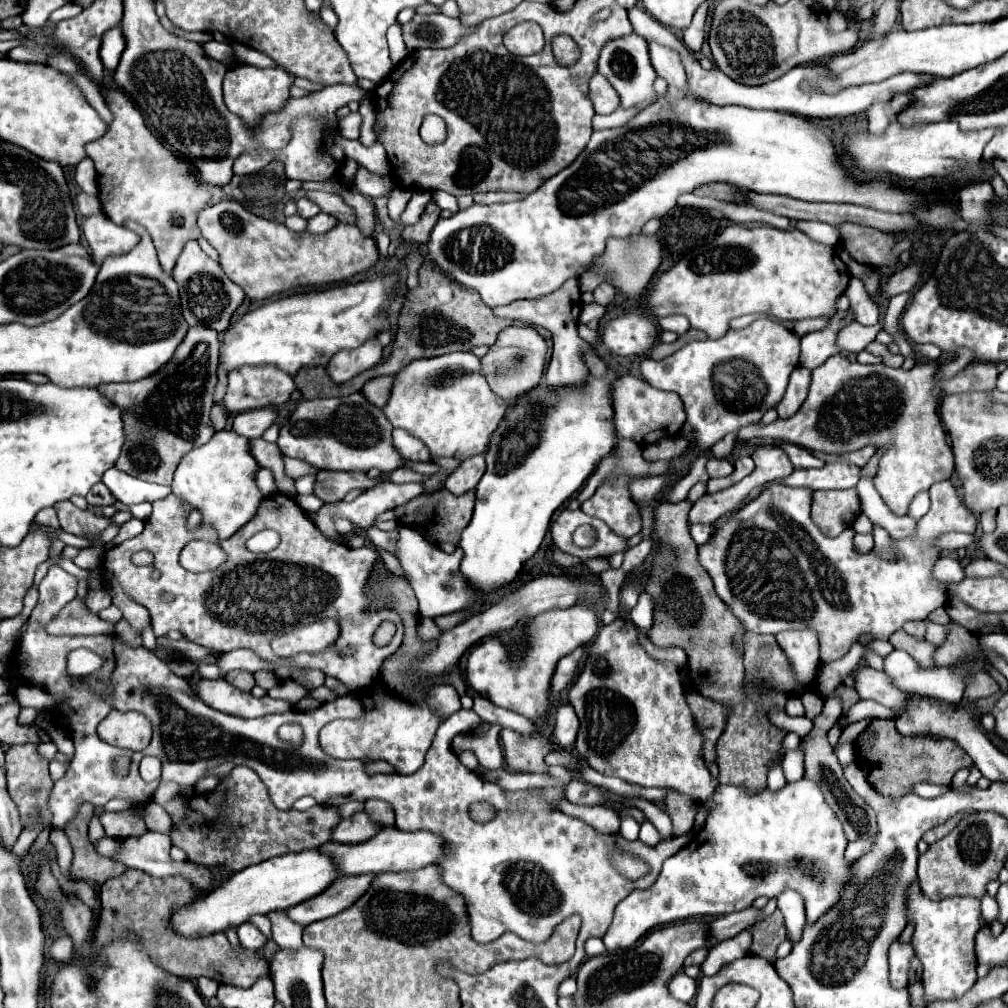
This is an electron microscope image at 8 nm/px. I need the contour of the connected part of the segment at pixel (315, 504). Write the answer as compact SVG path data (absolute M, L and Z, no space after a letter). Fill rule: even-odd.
M300 495L296 497L296 502L299 504L302 509L308 513L318 511L322 506L323 502L315 495L307 495L305 499L301 498Z

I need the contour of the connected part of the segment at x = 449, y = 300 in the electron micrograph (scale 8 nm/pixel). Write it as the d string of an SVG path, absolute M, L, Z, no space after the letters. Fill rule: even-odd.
M425 261L419 270L418 288L408 292L408 300L404 302L404 306L400 310L400 320L398 320L400 328L394 338L392 356L376 368L376 376L382 372L400 372L404 366L408 366L412 360L418 360L418 358L432 358L432 356L440 356L440 354L448 354L448 352L458 352L458 350L470 352L474 346L480 346L480 344L492 346L494 344L494 328L496 328L496 336L498 336L498 332L502 328L512 326L512 324L518 324L518 322L512 322L508 318L496 318L494 312L480 300L480 294L476 294L476 290L456 284L454 280L450 280L446 274L438 270L432 262Z

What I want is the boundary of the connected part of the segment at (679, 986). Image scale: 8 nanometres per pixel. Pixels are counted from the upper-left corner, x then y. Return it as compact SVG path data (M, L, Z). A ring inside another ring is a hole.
M678 972L670 978L668 982L668 988L672 992L672 996L676 1000L682 1000L682 1002L690 1002L694 998L694 992L696 992L696 980L686 976L684 972Z

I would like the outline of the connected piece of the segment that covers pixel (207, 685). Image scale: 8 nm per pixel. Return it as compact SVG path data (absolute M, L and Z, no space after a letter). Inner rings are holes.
M200 680L198 696L208 706L240 718L260 718L266 714L282 714L294 708L286 700L274 700L270 696L254 698L250 692L238 690L226 680Z

